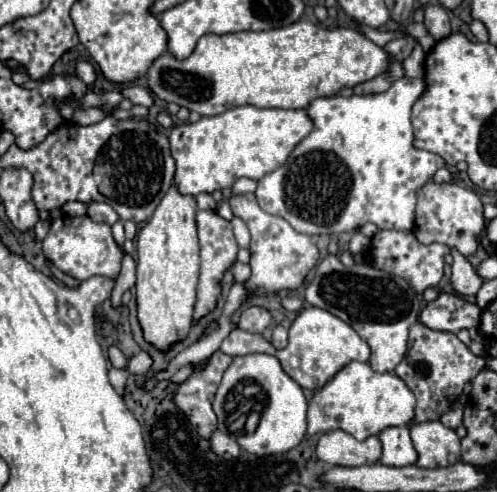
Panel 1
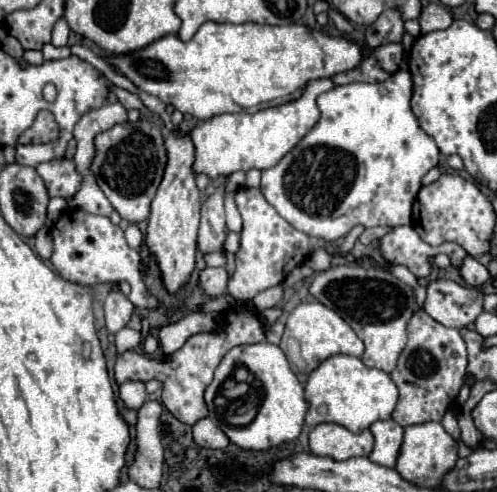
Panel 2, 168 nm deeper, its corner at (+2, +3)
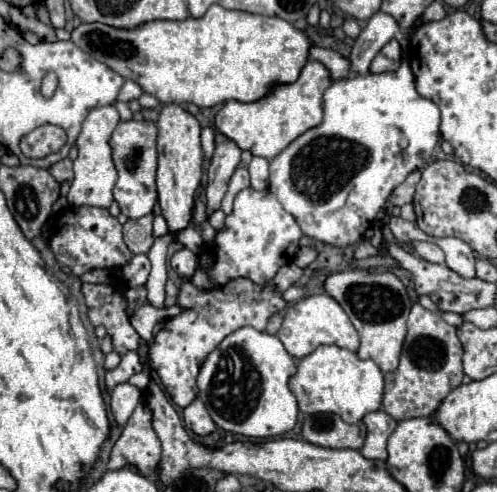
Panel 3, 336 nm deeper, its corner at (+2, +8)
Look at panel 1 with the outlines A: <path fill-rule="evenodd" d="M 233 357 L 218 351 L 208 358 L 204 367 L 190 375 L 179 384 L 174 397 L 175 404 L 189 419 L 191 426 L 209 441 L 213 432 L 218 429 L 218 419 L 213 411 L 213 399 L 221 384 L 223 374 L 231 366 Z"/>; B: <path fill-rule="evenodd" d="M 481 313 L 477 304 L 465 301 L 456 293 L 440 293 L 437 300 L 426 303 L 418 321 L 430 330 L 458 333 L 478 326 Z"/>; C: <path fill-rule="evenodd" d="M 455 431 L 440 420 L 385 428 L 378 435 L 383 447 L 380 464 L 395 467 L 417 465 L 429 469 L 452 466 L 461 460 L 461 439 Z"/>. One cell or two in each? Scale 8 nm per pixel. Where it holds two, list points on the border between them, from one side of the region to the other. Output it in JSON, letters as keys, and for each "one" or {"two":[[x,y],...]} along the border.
{"A":"one","B":"one","C":{"two":[[410,425],[409,434],[417,455],[416,464]]}}

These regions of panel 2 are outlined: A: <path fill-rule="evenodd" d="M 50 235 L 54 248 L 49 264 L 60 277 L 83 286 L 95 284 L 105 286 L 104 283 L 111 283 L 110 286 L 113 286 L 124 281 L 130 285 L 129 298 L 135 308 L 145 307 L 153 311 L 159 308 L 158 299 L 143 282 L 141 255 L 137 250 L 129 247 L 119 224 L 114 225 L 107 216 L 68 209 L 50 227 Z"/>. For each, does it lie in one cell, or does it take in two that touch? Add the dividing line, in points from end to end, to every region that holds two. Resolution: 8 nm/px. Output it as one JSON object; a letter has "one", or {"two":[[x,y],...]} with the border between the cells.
{"A":"one"}

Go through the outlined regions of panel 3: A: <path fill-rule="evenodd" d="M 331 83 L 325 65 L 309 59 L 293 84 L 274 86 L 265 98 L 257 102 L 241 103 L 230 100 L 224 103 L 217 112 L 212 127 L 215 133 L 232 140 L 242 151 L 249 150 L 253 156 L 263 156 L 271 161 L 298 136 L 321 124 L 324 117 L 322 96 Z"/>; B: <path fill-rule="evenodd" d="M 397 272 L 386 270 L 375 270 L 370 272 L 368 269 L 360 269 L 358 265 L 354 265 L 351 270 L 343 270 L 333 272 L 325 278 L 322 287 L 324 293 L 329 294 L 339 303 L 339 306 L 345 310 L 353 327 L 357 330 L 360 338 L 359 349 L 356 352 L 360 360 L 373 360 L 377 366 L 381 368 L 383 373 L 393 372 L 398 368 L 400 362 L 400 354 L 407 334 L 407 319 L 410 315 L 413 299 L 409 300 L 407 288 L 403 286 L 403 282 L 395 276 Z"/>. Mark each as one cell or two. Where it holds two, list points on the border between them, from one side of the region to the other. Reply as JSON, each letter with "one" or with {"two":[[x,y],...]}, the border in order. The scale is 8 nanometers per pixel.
{"A":"one","B":"one"}

